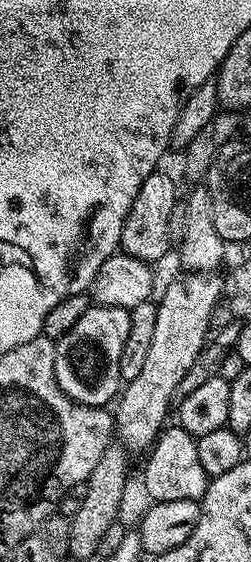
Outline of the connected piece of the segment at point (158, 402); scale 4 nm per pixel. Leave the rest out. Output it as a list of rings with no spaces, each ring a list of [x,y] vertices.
[[[195,272],[182,277],[159,299],[155,334],[151,337],[151,351],[143,362],[143,370],[124,385],[116,401],[115,436],[133,454],[152,448],[154,440],[161,435],[166,423],[165,415],[168,412],[170,415],[171,401],[177,393],[179,382],[183,382],[183,374],[191,370],[191,362],[199,358],[199,350],[207,343],[205,335],[209,332],[209,319],[221,296],[221,280],[217,274]]]

